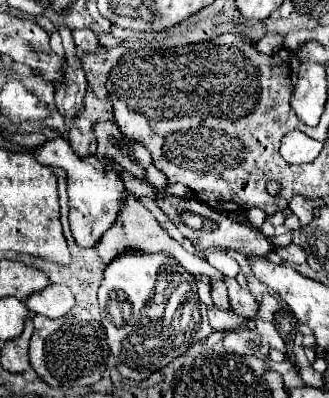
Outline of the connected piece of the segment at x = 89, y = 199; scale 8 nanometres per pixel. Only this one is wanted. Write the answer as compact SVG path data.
M58 136L54 140L48 140L42 148L38 148L34 152L34 158L40 164L50 164L50 166L58 166L67 174L67 192L69 206L69 224L72 230L72 236L76 240L78 246L82 248L90 248L96 246L100 236L116 222L120 210L122 210L122 202L124 202L124 184L120 180L120 176L114 170L96 170L92 164L88 164L86 160L80 160L74 150L70 148L68 140Z

